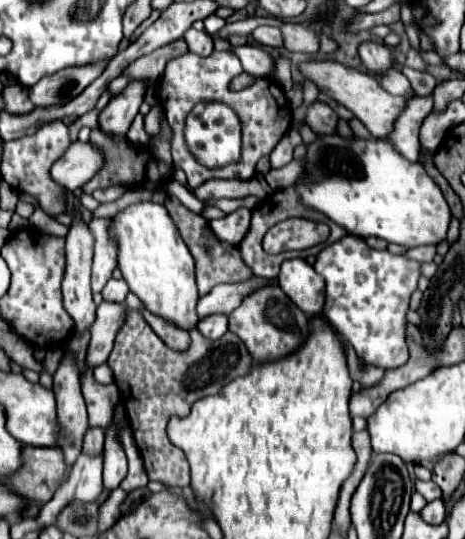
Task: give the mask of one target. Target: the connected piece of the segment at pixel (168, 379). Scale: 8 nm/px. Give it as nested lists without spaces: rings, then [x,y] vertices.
[[[126,307],[126,319],[116,335],[108,365],[114,373],[116,387],[120,389],[122,403],[136,401],[136,407],[126,407],[126,417],[150,481],[162,481],[168,487],[186,487],[190,483],[190,465],[184,451],[170,443],[166,425],[172,415],[188,415],[192,403],[218,393],[232,379],[246,375],[252,367],[248,349],[230,331],[222,339],[210,341],[202,337],[198,329],[192,329],[190,347],[186,351],[172,351],[156,339],[156,333],[136,309]]]

